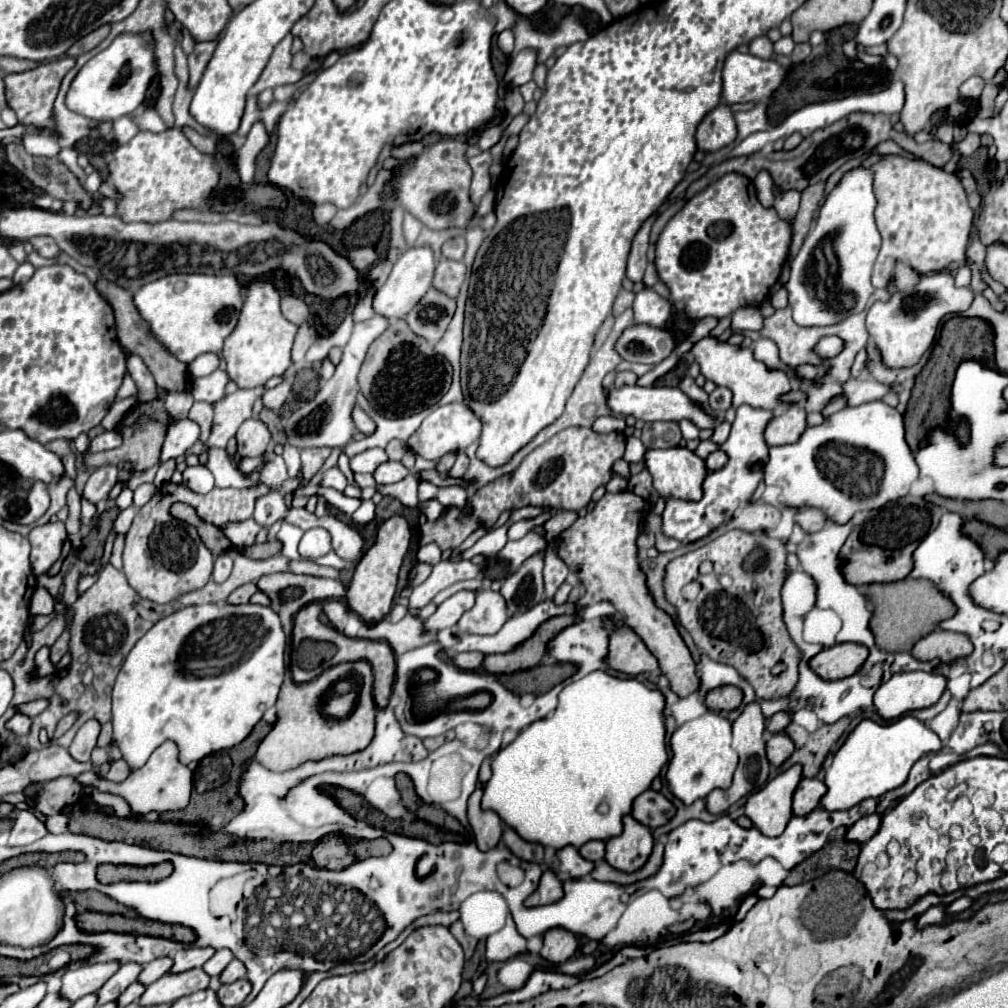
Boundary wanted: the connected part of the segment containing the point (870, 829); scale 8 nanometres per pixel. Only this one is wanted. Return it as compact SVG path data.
M871 813L871 815L865 815L861 817L849 831L847 831L847 837L849 841L857 841L857 843L865 843L869 841L881 827L881 815L879 813Z

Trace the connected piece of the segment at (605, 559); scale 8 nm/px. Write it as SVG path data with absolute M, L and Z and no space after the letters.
M631 491L623 493L605 493L591 511L559 533L557 537L557 555L565 561L565 565L577 575L581 585L585 587L587 595L577 601L577 607L595 603L595 601L609 601L623 617L625 625L629 625L647 645L647 649L659 659L661 673L669 679L671 689L685 697L697 691L697 673L695 661L683 643L673 619L661 611L645 585L645 575L637 561L637 535L641 531L643 509L647 503Z

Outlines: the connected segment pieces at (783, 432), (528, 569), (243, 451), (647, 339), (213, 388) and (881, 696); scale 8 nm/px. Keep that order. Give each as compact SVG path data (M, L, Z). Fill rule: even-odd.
M791 405L785 413L771 419L769 427L765 429L765 439L771 447L775 445L789 445L797 443L807 429L807 413L805 409Z
M545 551L531 555L513 575L505 579L501 595L507 601L509 615L527 611L543 599L543 557Z
M255 417L247 419L237 431L237 453L241 457L261 457L271 443L267 425Z
M645 325L629 327L627 331L623 331L621 339L617 341L617 351L623 359L647 365L657 365L673 349L675 349L675 339L671 331Z
M215 369L213 373L209 373L207 377L199 377L193 381L191 385L191 393L195 397L195 401L207 401L207 403L215 403L225 395L225 385L227 385L229 377L225 371Z
M897 673L875 691L877 713L883 719L897 719L909 711L931 707L945 691L945 685L947 679L941 673Z

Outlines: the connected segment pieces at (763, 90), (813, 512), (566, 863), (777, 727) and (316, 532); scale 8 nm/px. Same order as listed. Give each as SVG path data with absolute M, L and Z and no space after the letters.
M731 51L723 63L723 91L721 97L727 105L759 101L763 97L771 97L773 91L781 85L786 75L785 69L775 60L762 60L750 53Z
M803 507L803 509L797 509L795 521L805 531L813 533L813 531L819 531L819 529L823 529L827 525L827 515L821 509L815 509L815 507Z
M567 845L567 847L559 849L557 859L559 859L559 869L563 873L569 873L569 877L573 877L573 879L589 875L593 871L593 867L595 867L591 861L583 859L573 845Z
M775 713L771 719L769 719L769 725L767 725L767 731L769 733L781 733L785 731L785 727L791 723L791 713Z
M317 527L317 529L305 531L299 543L299 553L303 559L317 559L329 551L331 551L331 535L327 529Z

